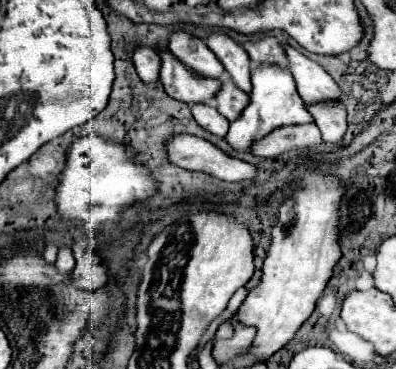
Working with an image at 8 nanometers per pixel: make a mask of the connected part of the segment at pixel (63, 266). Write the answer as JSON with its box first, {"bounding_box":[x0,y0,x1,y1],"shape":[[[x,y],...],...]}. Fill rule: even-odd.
{"bounding_box":[57,246,75,272],"shape":[[[61,246],[59,250],[59,256],[57,256],[57,270],[63,270],[63,272],[69,272],[75,268],[75,256],[73,256],[73,250],[69,246]]]}

